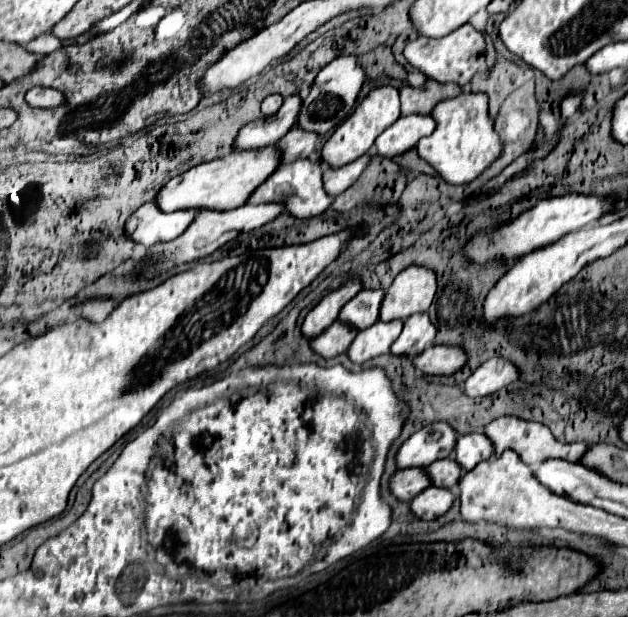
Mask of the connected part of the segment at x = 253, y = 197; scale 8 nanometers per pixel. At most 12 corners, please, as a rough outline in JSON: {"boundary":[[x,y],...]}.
{"boundary":[[313,159],[281,165],[247,199],[315,217],[333,203]]}

